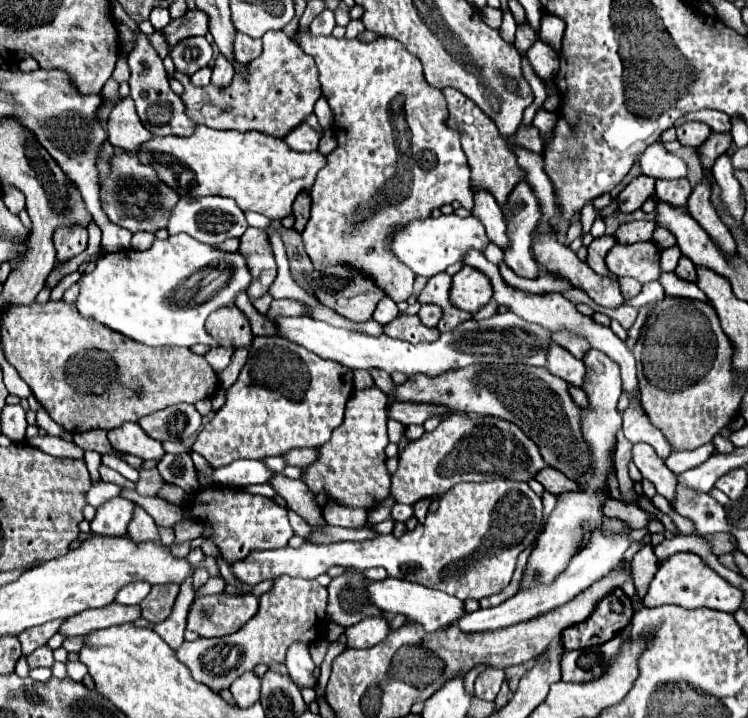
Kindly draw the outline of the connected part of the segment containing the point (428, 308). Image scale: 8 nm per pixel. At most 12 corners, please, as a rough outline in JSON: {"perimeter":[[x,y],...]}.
{"perimeter":[[434,304],[420,308],[422,324],[436,326],[442,310]]}

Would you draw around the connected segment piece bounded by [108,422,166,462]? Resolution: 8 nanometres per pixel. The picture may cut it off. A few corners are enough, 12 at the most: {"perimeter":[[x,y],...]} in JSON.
{"perimeter":[[134,422],[108,432],[114,450],[160,462],[166,454]]}

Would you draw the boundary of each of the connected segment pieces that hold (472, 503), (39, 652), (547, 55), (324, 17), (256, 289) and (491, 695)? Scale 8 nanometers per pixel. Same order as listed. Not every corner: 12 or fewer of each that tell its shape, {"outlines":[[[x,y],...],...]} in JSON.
{"outlines":[[[526,482],[452,486],[402,538],[256,550],[254,586],[332,566],[480,600],[542,522]],[[47,645],[26,656],[30,669],[51,668],[55,662]],[[542,40],[530,46],[526,58],[534,72],[552,80],[558,72],[558,52]],[[324,10],[312,20],[314,36],[330,36],[334,12]],[[248,228],[240,238],[252,282],[248,296],[264,296],[276,278],[268,234]],[[486,668],[474,682],[474,694],[494,700],[504,670]]]}

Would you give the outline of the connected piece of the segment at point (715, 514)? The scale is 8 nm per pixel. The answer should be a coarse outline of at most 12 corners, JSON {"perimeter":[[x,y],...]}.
{"perimeter":[[676,486],[670,506],[696,536],[730,532],[710,494]]}

